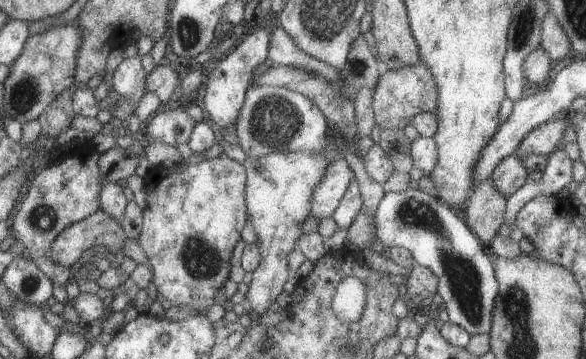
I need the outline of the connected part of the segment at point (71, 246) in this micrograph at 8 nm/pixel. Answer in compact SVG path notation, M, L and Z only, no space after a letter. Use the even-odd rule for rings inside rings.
M98 208L92 215L69 225L52 243L52 261L57 266L71 267L86 249L104 246L120 259L126 234L120 223Z

